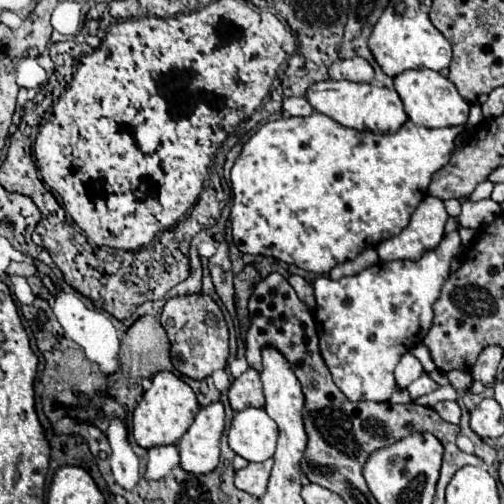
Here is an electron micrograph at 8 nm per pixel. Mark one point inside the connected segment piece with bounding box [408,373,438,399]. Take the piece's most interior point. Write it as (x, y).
(423, 385)

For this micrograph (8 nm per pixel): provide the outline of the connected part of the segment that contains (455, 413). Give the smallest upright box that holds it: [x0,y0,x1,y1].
[434,401,460,423]

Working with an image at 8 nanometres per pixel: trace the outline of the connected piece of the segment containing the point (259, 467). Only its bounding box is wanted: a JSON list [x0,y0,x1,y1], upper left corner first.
[236,459,272,497]

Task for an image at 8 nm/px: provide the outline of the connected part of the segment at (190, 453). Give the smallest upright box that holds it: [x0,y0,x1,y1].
[178,401,224,473]

